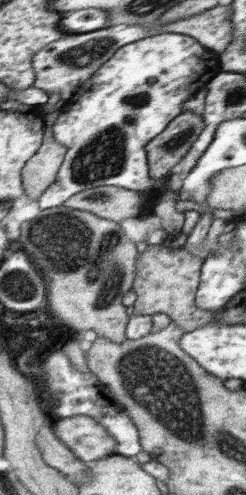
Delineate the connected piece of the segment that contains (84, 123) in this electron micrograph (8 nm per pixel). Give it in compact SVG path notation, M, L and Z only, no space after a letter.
M166 32L137 40L119 48L88 81L83 82L71 97L52 126L53 138L67 148L56 180L38 198L40 210L63 205L73 195L91 187L117 186L131 191L161 190L167 185L164 177L152 180L145 148L150 140L161 134L177 116L182 105L191 96L206 87L219 71L219 56L209 57L209 52L192 36Z

